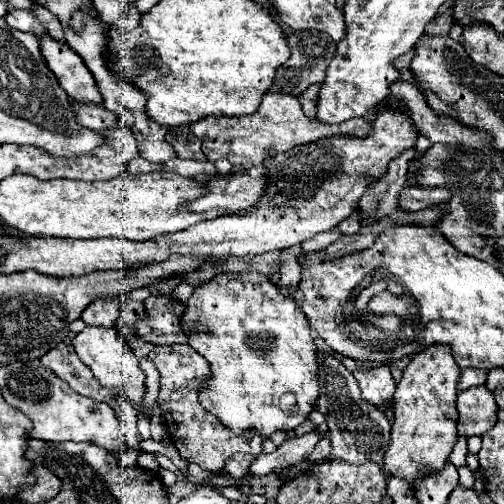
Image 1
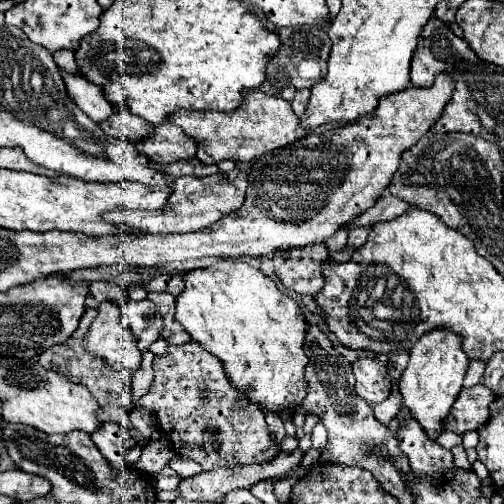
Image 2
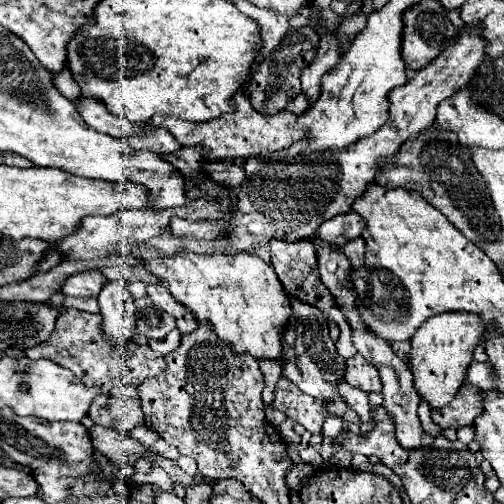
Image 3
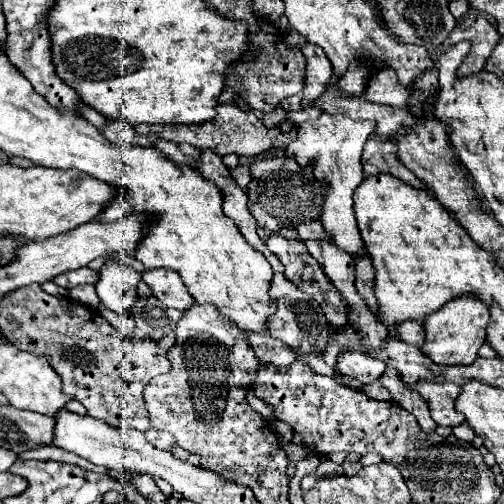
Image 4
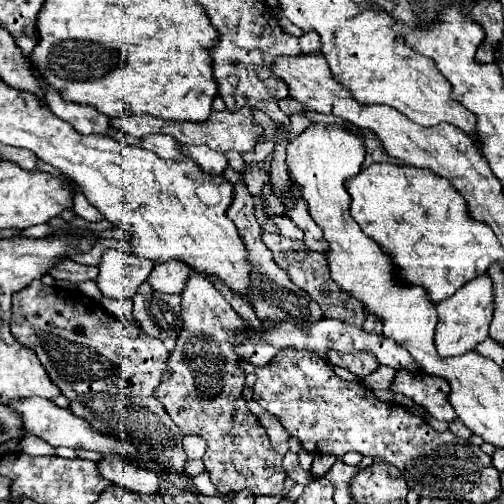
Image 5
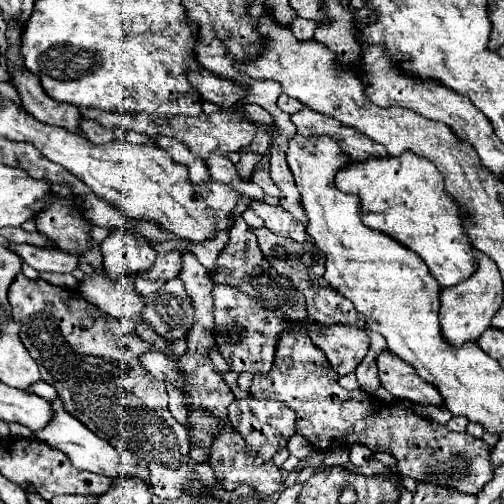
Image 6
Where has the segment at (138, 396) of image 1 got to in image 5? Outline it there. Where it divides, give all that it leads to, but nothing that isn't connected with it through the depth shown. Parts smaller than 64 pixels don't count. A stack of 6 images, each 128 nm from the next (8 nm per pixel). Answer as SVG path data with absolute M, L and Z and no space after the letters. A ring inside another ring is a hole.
M108 248L98 264L100 274L96 278L104 296L126 300L136 294L136 288L148 278L154 264L152 260L140 260L136 254L124 254L116 248Z

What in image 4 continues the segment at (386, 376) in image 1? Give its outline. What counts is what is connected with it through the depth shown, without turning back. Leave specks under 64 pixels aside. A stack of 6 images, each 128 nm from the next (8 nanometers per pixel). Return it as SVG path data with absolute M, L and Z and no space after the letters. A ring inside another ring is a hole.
M340 352L336 358L336 366L342 374L354 376L362 384L372 384L386 368L380 360L374 360L362 352Z

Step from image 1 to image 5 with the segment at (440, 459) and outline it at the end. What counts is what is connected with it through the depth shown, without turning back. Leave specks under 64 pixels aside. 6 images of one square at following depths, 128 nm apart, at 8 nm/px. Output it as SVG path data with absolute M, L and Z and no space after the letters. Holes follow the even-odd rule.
M478 276L460 288L448 300L442 300L436 306L438 324L436 324L436 350L440 356L460 356L470 352L488 338L488 324L492 320L492 278Z

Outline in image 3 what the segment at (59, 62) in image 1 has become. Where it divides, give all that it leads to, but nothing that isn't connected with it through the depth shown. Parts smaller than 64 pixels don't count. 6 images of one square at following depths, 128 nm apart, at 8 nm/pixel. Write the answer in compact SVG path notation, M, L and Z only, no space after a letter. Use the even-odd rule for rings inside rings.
M82 98L76 104L76 108L80 110L84 122L90 128L94 128L96 132L102 132L102 134L108 134L108 136L114 136L114 138L130 138L136 132L140 132L138 124L132 124L130 120L120 118L114 112L108 112L108 108L98 100Z

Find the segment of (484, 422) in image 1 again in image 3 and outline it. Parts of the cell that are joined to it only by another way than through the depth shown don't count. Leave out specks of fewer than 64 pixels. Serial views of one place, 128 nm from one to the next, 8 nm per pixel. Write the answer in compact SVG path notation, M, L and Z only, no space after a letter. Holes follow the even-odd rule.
M466 382L460 386L458 394L450 404L446 404L444 408L430 410L430 414L440 428L462 428L474 422L474 418L480 414L480 408L482 408L480 390Z

